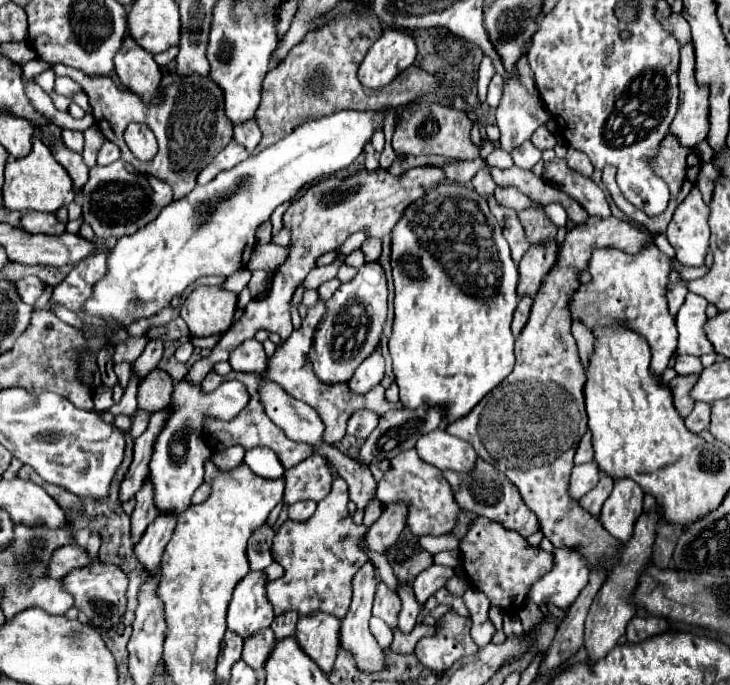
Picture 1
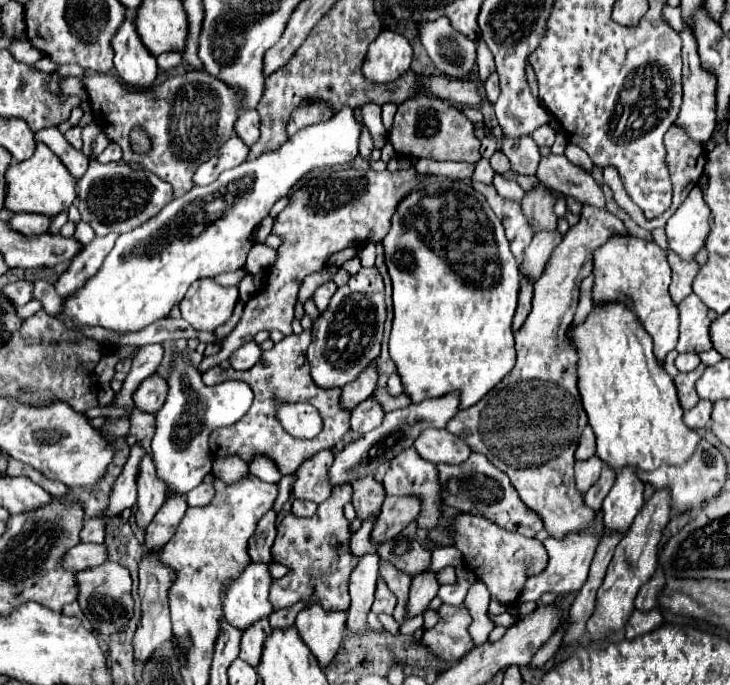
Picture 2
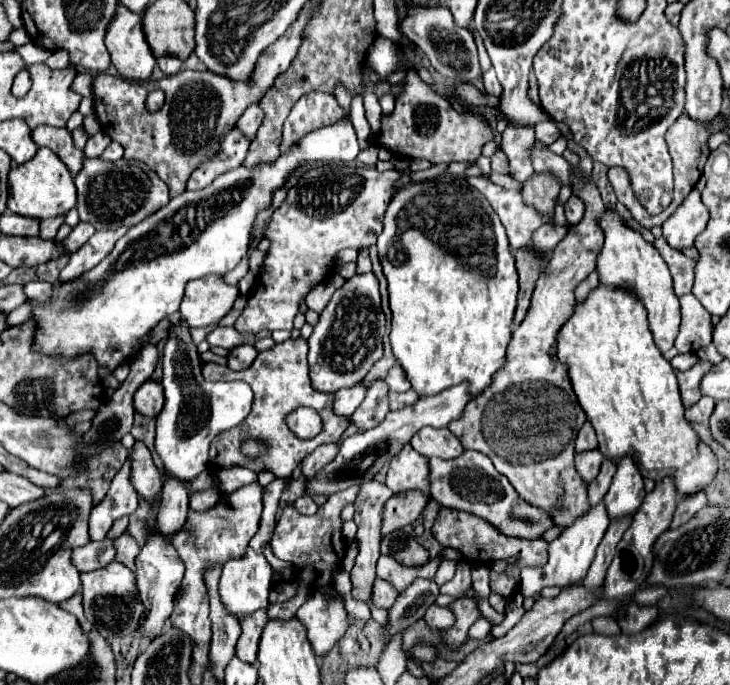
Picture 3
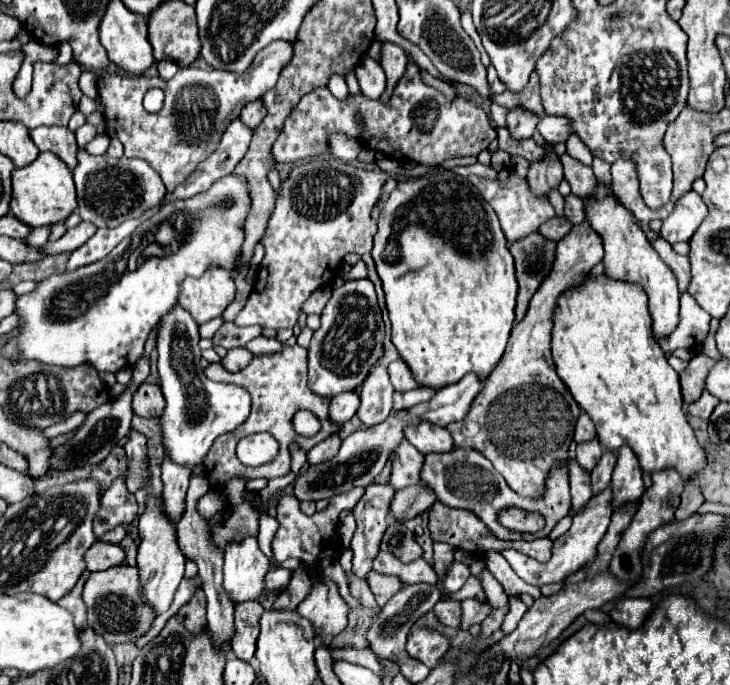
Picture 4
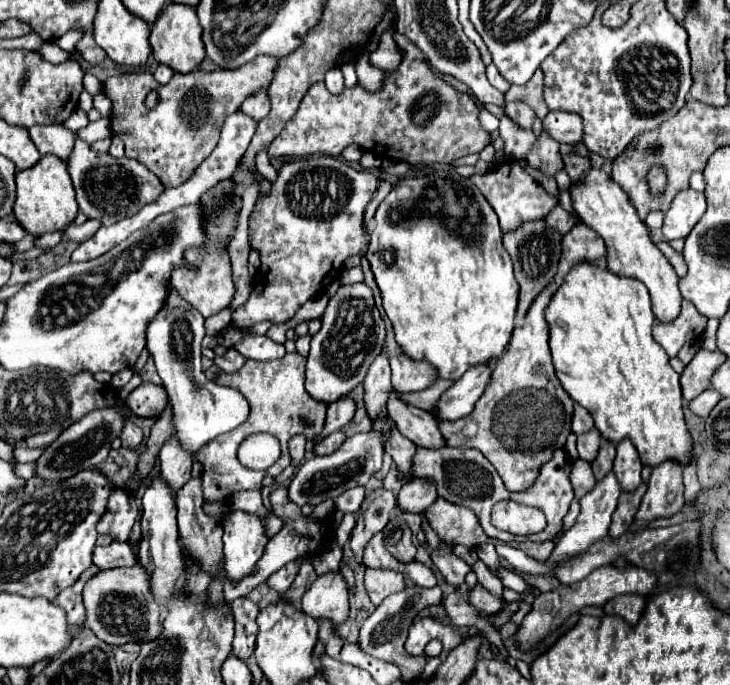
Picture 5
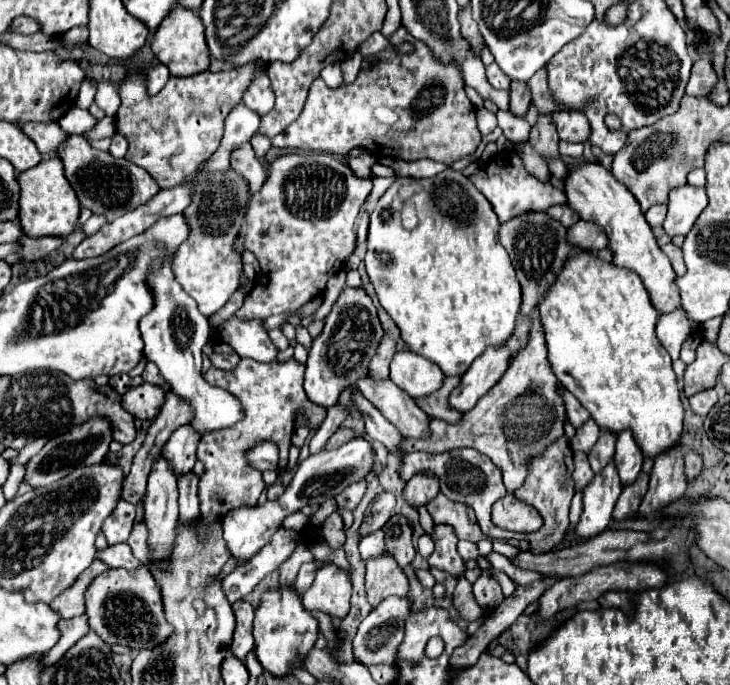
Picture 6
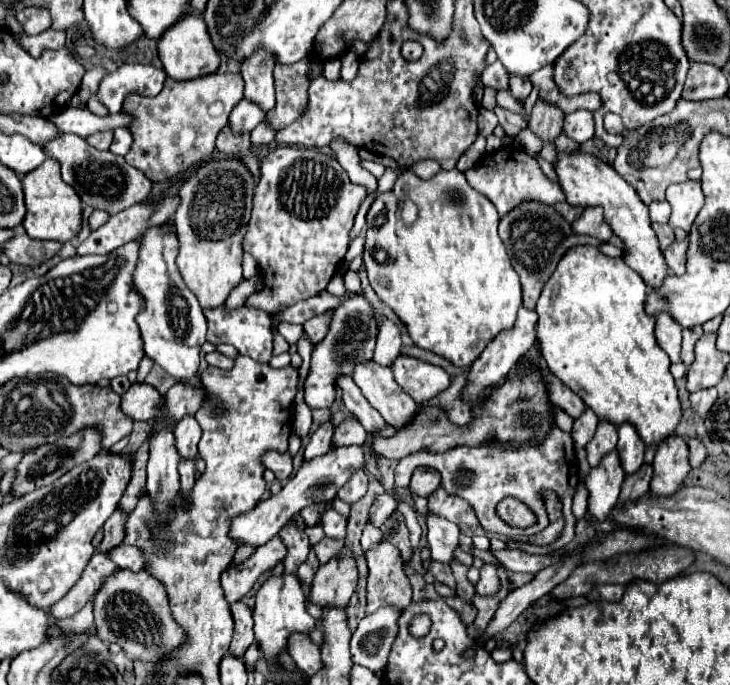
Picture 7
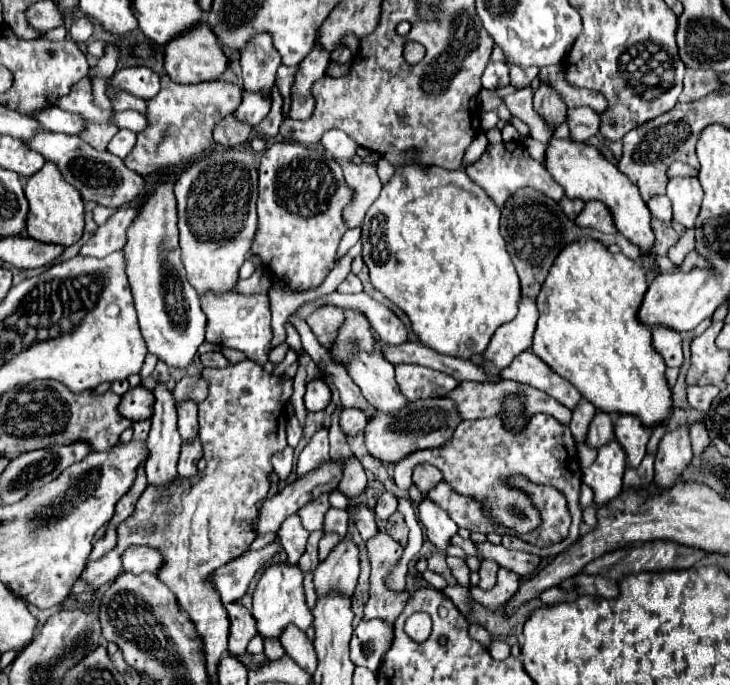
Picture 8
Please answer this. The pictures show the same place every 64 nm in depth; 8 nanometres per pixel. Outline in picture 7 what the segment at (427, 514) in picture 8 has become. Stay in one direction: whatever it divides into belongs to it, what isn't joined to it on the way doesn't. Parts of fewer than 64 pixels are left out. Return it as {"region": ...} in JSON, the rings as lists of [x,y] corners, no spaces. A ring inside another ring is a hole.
{"region":[[[428,512],[426,528],[428,528],[428,544],[430,544],[430,552],[432,552],[430,560],[438,560],[438,562],[446,562],[446,564],[450,560],[454,560],[452,552],[458,546],[458,536],[460,536],[458,526],[442,516]]]}

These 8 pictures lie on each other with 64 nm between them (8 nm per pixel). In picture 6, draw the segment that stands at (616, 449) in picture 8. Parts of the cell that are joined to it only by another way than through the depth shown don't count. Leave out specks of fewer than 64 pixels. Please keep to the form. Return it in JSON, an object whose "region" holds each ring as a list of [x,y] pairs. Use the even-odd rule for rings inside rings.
{"region":[[[610,462],[584,488],[584,514],[576,526],[576,536],[590,538],[606,530],[620,492],[622,482],[614,462]]]}

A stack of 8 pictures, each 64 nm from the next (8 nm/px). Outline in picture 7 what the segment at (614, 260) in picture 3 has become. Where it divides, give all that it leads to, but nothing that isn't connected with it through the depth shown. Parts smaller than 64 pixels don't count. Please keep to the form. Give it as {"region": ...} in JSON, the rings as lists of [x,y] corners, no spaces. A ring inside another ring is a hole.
{"region":[[[576,150],[572,154],[556,152],[554,170],[558,176],[558,184],[566,194],[568,204],[582,206],[582,208],[602,206],[604,220],[610,224],[612,232],[620,236],[626,244],[626,254],[624,254],[626,264],[630,264],[630,268],[634,268],[644,278],[648,288],[660,286],[662,280],[668,276],[668,266],[658,248],[658,238],[650,226],[648,206],[640,200],[638,192],[634,192],[634,188],[610,164],[582,150]]]}

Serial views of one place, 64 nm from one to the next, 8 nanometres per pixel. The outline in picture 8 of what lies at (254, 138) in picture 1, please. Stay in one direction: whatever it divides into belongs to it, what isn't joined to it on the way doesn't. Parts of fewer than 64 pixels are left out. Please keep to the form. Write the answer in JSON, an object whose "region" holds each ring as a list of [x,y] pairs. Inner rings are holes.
{"region":[[[258,34],[246,48],[240,50],[242,54],[242,78],[244,78],[244,90],[264,90],[270,94],[274,76],[278,66],[282,64],[278,50],[274,48],[270,34]]]}

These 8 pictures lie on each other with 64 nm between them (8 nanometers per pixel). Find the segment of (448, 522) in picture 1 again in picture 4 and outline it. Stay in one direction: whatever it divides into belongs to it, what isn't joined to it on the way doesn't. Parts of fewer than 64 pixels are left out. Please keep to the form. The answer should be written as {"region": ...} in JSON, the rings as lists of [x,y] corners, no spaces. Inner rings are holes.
{"region":[[[404,438],[402,444],[394,450],[392,460],[392,476],[390,476],[390,486],[394,490],[400,490],[402,486],[418,484],[420,480],[420,468],[424,462],[424,456]]]}

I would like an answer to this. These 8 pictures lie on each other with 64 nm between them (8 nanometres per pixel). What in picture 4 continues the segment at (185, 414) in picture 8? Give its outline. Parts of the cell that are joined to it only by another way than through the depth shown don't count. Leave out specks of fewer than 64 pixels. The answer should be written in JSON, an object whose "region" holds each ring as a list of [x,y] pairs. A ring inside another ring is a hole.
{"region":[[[164,454],[162,460],[162,484],[164,484],[164,504],[166,504],[166,514],[170,520],[178,520],[184,510],[184,498],[186,498],[186,488],[190,482],[190,472],[188,468],[182,468],[180,464],[174,464],[170,456]]]}

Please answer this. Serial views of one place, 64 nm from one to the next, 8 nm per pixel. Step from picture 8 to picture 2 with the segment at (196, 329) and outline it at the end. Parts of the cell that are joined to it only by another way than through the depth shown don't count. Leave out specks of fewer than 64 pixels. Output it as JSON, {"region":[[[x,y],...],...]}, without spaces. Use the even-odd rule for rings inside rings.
{"region":[[[174,352],[172,356],[172,372],[168,376],[168,398],[162,410],[156,414],[156,434],[152,438],[152,458],[158,470],[158,478],[168,486],[168,492],[176,492],[186,496],[192,488],[202,484],[204,476],[212,470],[212,456],[208,448],[208,438],[216,428],[236,424],[252,404],[252,390],[246,382],[222,382],[216,386],[206,386],[198,368],[192,364],[190,352]]]}

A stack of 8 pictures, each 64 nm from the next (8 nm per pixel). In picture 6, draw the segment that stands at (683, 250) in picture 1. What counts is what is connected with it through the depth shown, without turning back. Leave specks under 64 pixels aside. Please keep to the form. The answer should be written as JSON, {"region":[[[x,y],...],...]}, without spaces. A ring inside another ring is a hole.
{"region":[[[684,184],[682,188],[672,188],[668,196],[668,216],[664,222],[664,230],[670,236],[686,236],[706,204],[708,198],[704,188],[696,188],[690,184]]]}

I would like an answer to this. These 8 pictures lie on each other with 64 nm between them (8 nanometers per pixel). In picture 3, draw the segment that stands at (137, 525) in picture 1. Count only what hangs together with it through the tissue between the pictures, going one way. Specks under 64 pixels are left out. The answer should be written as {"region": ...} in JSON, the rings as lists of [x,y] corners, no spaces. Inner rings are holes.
{"region":[[[136,440],[128,460],[130,460],[130,484],[140,496],[152,500],[162,490],[162,474],[154,466],[150,450],[140,440]]]}

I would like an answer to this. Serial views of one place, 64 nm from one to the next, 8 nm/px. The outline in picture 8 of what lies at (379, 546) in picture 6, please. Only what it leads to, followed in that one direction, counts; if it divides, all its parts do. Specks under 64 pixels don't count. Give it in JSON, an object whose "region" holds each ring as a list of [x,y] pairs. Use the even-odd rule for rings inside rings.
{"region":[[[356,504],[356,506],[350,506],[348,508],[350,512],[350,518],[354,522],[354,526],[358,528],[362,540],[366,542],[368,538],[372,538],[376,532],[378,532],[378,526],[376,526],[376,516],[372,512],[372,508],[368,508],[366,504]]]}

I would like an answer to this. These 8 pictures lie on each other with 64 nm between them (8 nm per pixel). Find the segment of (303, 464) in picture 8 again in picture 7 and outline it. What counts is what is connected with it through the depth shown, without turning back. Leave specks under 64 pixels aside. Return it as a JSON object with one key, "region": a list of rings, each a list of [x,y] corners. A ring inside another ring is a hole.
{"region":[[[330,422],[322,424],[310,438],[308,446],[304,448],[304,462],[312,460],[314,456],[322,456],[332,448],[332,434],[334,434],[334,426]]]}

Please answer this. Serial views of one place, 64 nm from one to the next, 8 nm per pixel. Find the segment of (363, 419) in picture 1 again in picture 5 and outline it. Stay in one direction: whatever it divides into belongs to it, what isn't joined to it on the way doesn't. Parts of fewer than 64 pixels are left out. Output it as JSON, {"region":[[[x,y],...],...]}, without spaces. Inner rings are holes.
{"region":[[[380,352],[374,362],[370,364],[368,376],[364,380],[364,402],[368,416],[372,420],[386,416],[386,398],[390,392],[390,364],[388,364],[388,352]]]}

